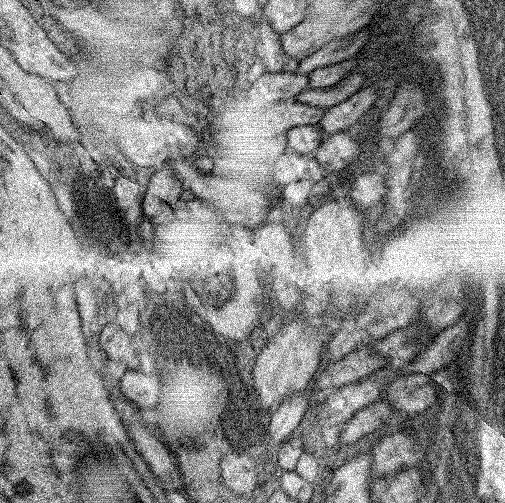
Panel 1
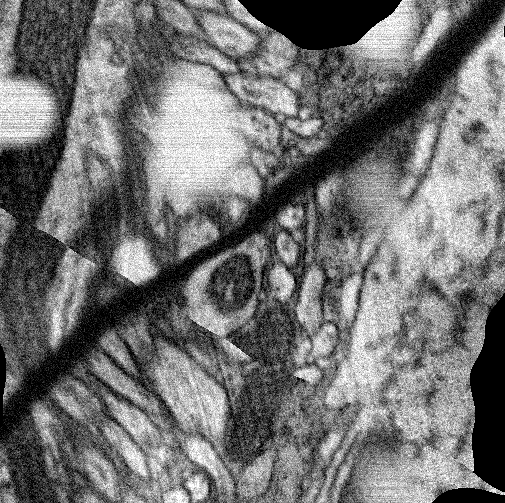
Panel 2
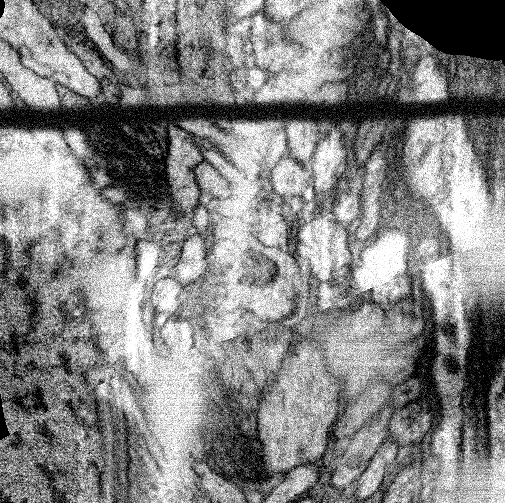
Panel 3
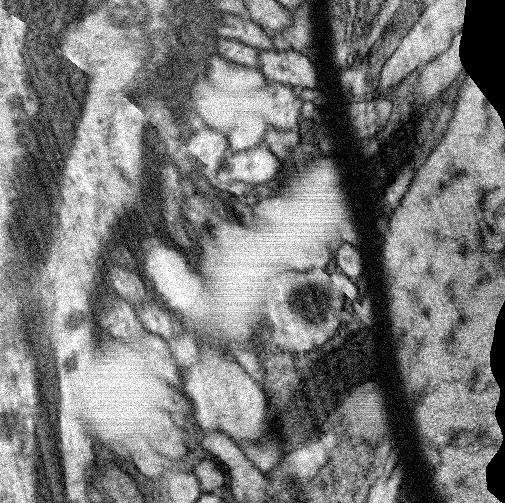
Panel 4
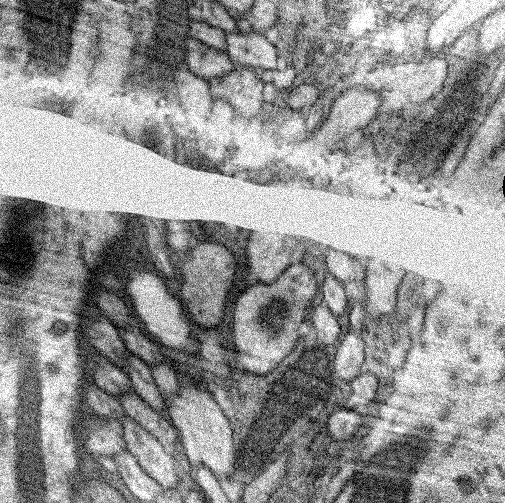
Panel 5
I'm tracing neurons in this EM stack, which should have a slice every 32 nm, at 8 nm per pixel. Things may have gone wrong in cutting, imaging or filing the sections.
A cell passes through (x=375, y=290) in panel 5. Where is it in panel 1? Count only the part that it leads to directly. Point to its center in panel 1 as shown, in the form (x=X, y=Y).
(x=165, y=190)

